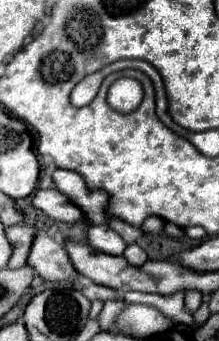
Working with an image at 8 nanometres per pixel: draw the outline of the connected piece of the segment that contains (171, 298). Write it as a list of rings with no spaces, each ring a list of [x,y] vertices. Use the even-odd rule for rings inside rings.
[[[130,291],[124,295],[124,301],[144,301],[144,305],[156,305],[166,317],[172,317],[174,323],[186,323],[186,325],[196,325],[194,317],[184,311],[184,293],[174,293],[174,295],[146,295],[146,293],[136,293]]]

